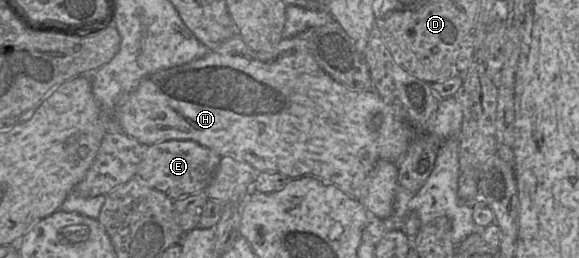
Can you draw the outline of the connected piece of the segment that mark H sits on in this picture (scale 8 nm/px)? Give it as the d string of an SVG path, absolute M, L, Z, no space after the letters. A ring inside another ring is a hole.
M308 28L292 38L283 38L274 49L268 52L258 52L250 49L240 34L236 34L199 59L145 76L135 89L123 94L118 99L116 118L122 131L144 146L169 140L192 140L211 149L220 157L231 157L237 161L246 162L259 172L280 172L291 179L300 177L317 178L325 184L335 185L358 201L363 196L365 186L368 184L368 177L377 162L388 160L398 164L413 138L412 129L403 116L387 104L374 89L353 91L334 81L321 69L316 60L316 28Z

